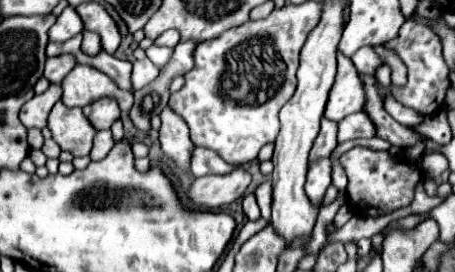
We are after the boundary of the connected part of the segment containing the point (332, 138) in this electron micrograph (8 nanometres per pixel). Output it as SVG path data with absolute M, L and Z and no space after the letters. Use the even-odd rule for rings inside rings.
M322 118L322 124L320 124L320 132L314 140L314 146L312 146L312 152L310 152L310 160L316 160L316 158L324 158L324 156L330 156L332 150L336 148L338 140L336 140L336 132L338 132L338 124L334 120L326 120Z

